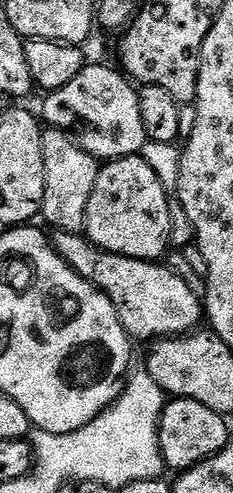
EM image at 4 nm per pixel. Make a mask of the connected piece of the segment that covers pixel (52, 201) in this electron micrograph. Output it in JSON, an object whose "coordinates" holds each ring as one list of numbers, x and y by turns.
{"coordinates":[[46,127,41,133,43,142,43,206,41,216,50,224,50,229,59,232,84,233,87,198,95,188,99,161,83,150,66,132]]}

